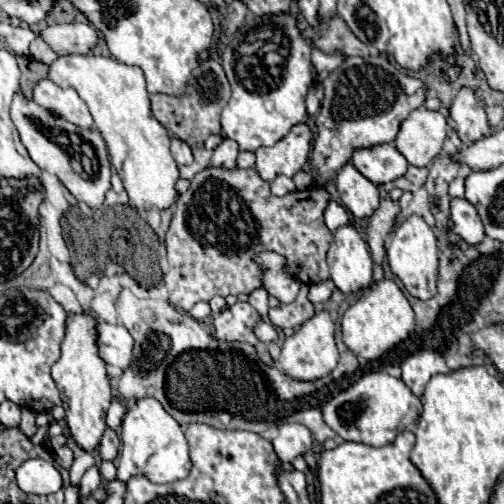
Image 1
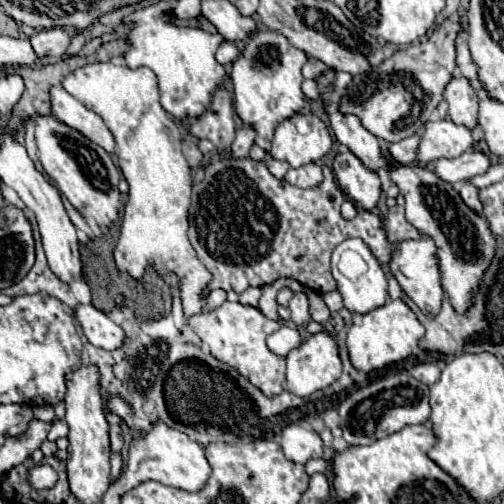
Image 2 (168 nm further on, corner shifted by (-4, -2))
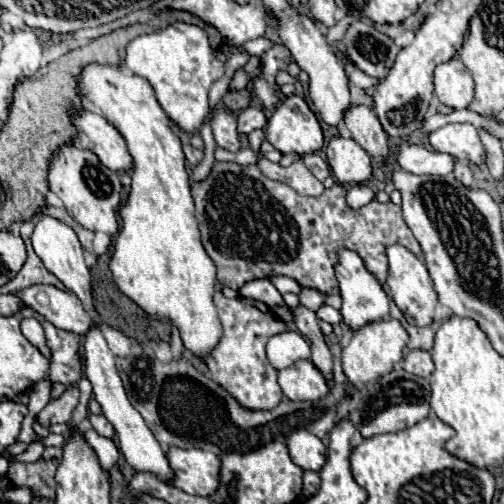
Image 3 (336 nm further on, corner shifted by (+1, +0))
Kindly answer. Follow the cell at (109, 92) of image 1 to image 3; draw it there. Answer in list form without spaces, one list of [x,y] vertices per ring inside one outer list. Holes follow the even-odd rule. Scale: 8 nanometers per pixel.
[[[88,64],[76,82],[84,104],[94,106],[114,124],[134,160],[130,194],[120,208],[122,228],[110,260],[114,282],[140,308],[152,316],[168,318],[180,330],[184,346],[204,358],[222,336],[212,302],[216,268],[198,240],[180,138],[172,132],[170,118],[158,104],[154,88],[146,78],[126,74],[120,66]]]

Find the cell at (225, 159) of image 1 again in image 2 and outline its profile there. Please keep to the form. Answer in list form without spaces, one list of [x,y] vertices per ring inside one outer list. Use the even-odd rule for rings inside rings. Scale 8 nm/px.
[[[251,126],[239,128],[237,130],[237,136],[233,140],[233,146],[231,146],[231,154],[235,158],[245,158],[253,142],[255,142],[255,130],[251,130]]]

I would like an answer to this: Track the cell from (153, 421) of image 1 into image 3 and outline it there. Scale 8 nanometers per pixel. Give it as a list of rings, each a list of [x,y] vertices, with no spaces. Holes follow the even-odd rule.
[[[170,446],[166,452],[172,480],[170,484],[186,494],[208,496],[218,488],[218,456],[200,448]]]

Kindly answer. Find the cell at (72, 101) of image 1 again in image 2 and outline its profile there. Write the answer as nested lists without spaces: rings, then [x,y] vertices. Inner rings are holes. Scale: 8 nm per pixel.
[[[63,86],[51,88],[51,106],[53,106],[53,116],[59,118],[59,122],[71,126],[73,130],[79,130],[91,142],[103,146],[103,150],[107,150],[109,154],[115,152],[113,134],[109,132],[105,122],[95,112],[87,110],[71,94],[67,94]]]

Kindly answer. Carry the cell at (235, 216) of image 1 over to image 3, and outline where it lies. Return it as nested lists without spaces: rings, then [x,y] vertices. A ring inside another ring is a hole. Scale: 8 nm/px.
[[[214,162],[208,178],[192,184],[192,198],[196,204],[200,240],[218,268],[218,282],[232,290],[240,290],[254,278],[284,274],[304,288],[314,288],[322,294],[338,294],[334,264],[340,248],[356,250],[366,268],[376,274],[380,282],[384,282],[388,274],[388,244],[408,240],[408,250],[416,256],[422,254],[418,240],[402,220],[400,206],[372,200],[352,210],[346,206],[344,196],[346,188],[342,184],[334,184],[320,196],[310,198],[282,182],[270,180],[256,164],[240,166],[236,162]]]

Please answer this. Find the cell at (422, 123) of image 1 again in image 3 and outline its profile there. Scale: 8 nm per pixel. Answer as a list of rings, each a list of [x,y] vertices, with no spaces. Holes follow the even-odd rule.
[[[446,124],[428,136],[430,144],[438,152],[452,154],[454,158],[484,162],[484,148],[478,130],[472,124]]]

